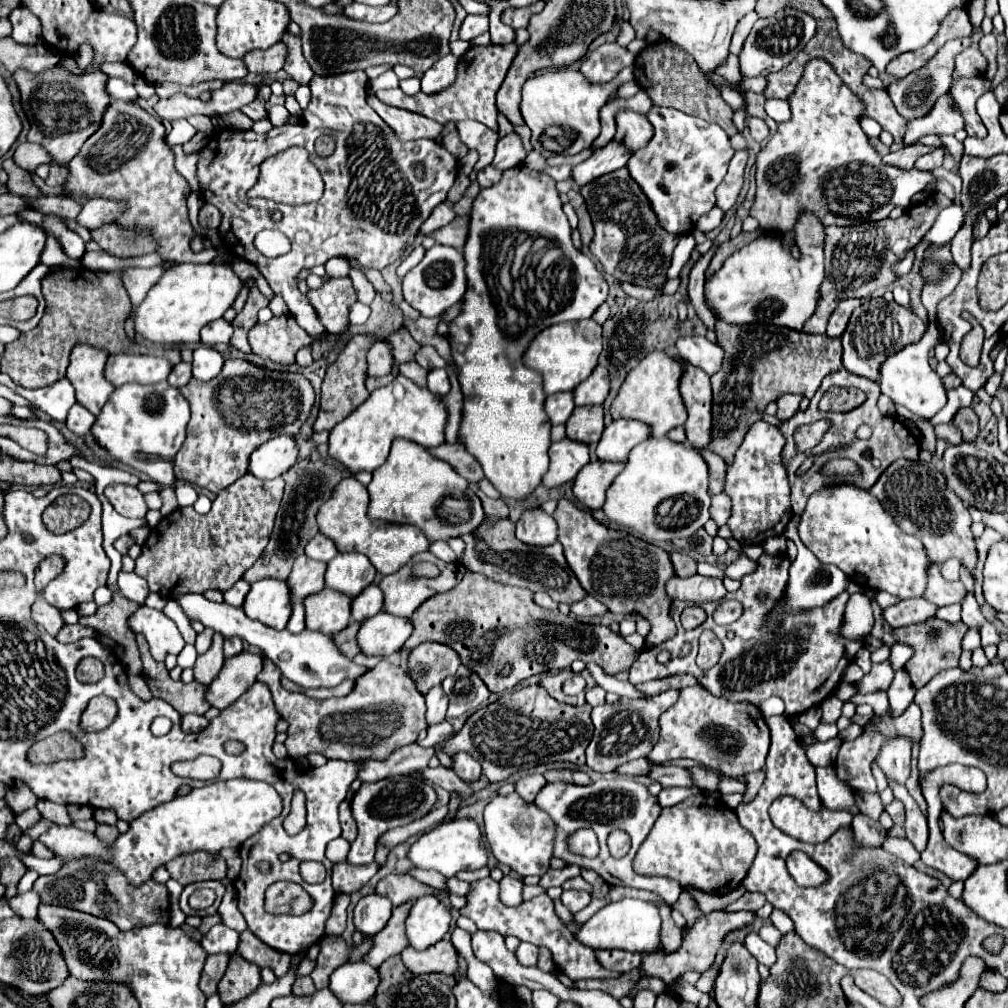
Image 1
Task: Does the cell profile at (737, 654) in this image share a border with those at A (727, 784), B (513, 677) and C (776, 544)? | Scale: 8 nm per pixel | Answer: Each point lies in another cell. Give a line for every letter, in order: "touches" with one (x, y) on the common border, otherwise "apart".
A: apart
B: touches (634, 660)
C: touches (774, 554)

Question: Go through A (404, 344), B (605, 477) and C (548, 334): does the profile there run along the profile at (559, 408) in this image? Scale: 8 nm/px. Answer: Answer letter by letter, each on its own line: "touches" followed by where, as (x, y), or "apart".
A: apart
B: apart
C: touches (558, 392)

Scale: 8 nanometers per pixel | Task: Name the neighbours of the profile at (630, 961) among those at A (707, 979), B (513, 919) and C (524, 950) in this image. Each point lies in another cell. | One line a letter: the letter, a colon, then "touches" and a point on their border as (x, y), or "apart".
A: apart
B: touches (602, 964)
C: apart

